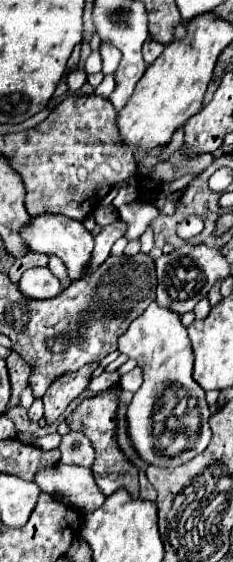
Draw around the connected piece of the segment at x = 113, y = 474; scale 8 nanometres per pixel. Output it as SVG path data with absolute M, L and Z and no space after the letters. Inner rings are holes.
M109 388L93 398L85 398L75 412L71 412L67 416L67 424L71 430L81 430L95 448L95 464L93 464L93 474L95 480L99 484L99 488L103 490L105 496L113 494L119 488L125 488L129 494L133 494L133 498L137 498L139 494L139 484L137 484L137 466L133 462L127 460L127 456L123 454L123 450L117 444L117 408L119 408L119 394L121 388Z

